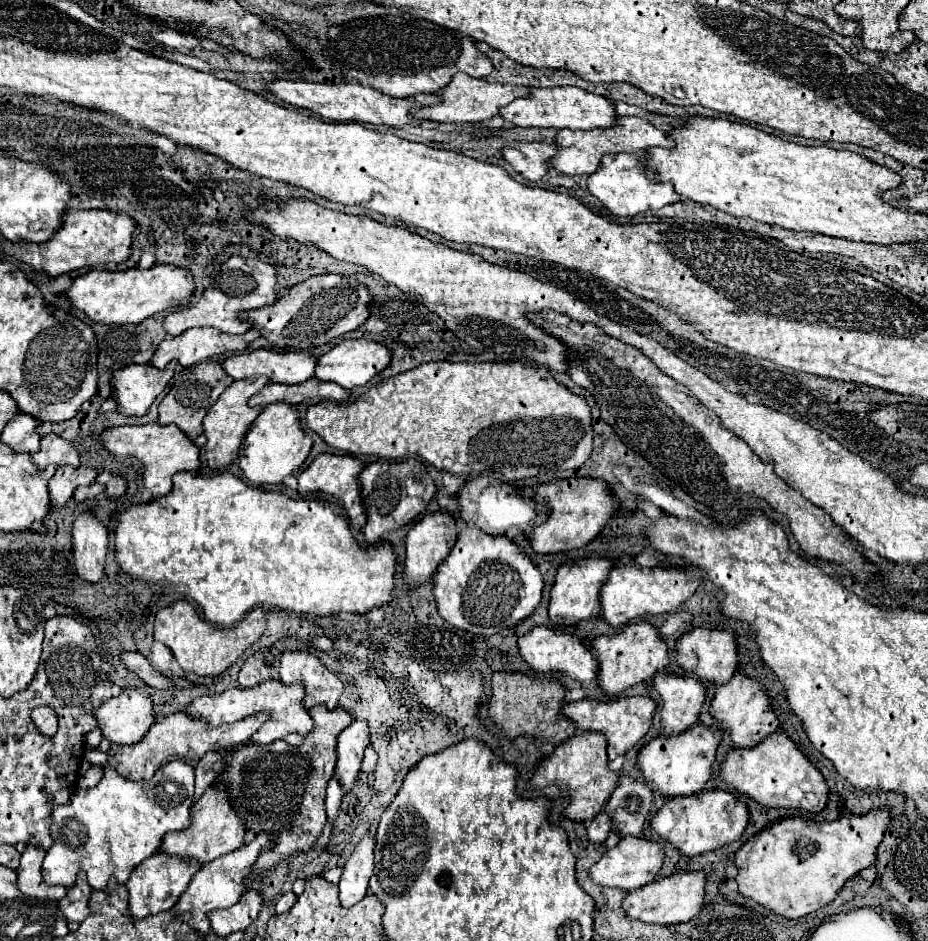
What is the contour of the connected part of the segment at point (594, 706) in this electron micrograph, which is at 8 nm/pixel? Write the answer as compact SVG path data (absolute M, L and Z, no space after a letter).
M627 696L627 698L615 698L615 700L591 700L585 698L579 702L569 702L563 706L563 714L577 722L579 730L595 730L603 732L609 742L609 760L615 760L621 754L627 754L633 746L641 742L641 738L649 732L653 724L653 714L657 708L657 702L649 696Z

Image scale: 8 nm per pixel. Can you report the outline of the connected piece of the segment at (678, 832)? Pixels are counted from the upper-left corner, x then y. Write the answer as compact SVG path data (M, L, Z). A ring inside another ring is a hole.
M703 790L691 796L677 796L667 800L665 806L651 820L651 830L669 840L683 854L697 856L739 840L747 824L749 808L745 802L737 800L731 792L725 790Z

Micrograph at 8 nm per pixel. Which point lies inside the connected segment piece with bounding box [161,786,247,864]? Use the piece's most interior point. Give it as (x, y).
(216, 829)

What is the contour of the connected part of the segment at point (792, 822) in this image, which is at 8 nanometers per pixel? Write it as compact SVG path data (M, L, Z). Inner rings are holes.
M887 808L871 810L861 816L843 816L835 822L815 822L803 818L779 820L773 826L761 830L751 840L747 840L743 848L735 854L735 864L739 868L739 892L785 918L801 918L809 912L815 912L825 904L833 902L847 880L851 880L875 862L877 846L881 844L883 834L889 828L889 820L891 818Z

